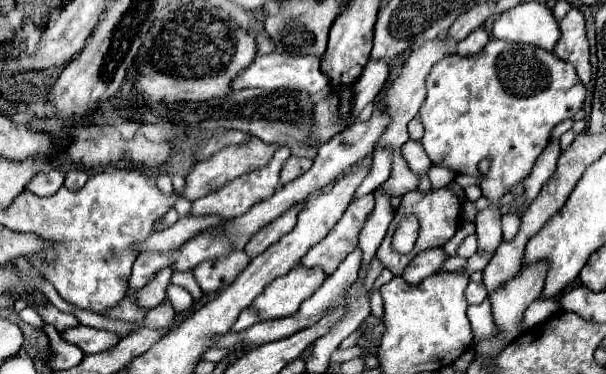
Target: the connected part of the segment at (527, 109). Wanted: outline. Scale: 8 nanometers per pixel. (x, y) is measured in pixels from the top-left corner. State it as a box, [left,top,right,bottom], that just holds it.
[419,38,585,250]

